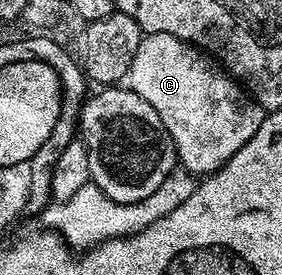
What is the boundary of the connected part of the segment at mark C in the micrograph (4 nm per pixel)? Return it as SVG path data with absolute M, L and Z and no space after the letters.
M149 32L141 39L138 54L134 54L134 62L130 62L126 84L134 94L138 94L138 98L146 98L146 102L158 110L176 144L177 161L197 178L217 172L227 160L234 158L234 154L238 154L238 150L258 134L258 126L262 126L266 115L265 108L257 104L209 53L174 34Z

